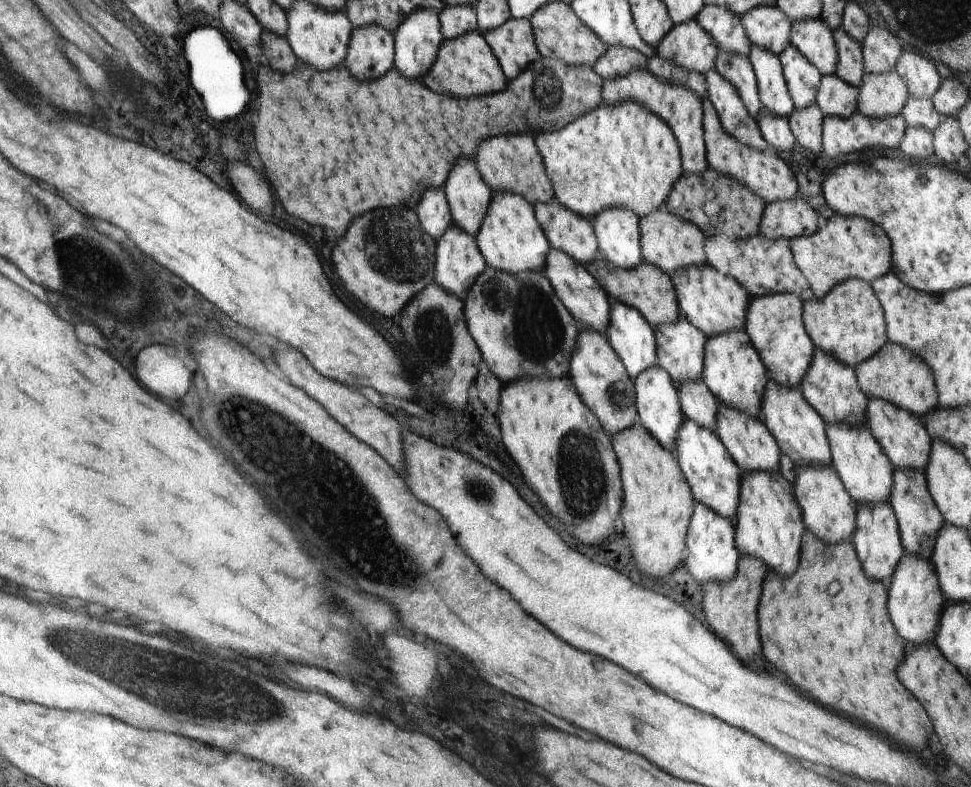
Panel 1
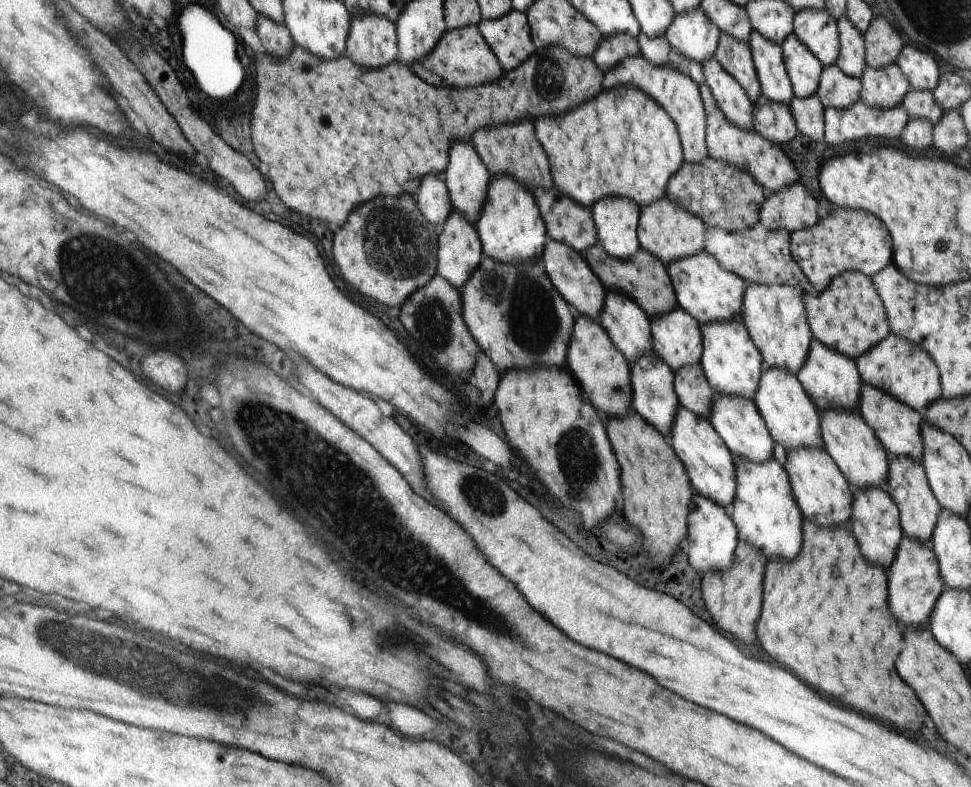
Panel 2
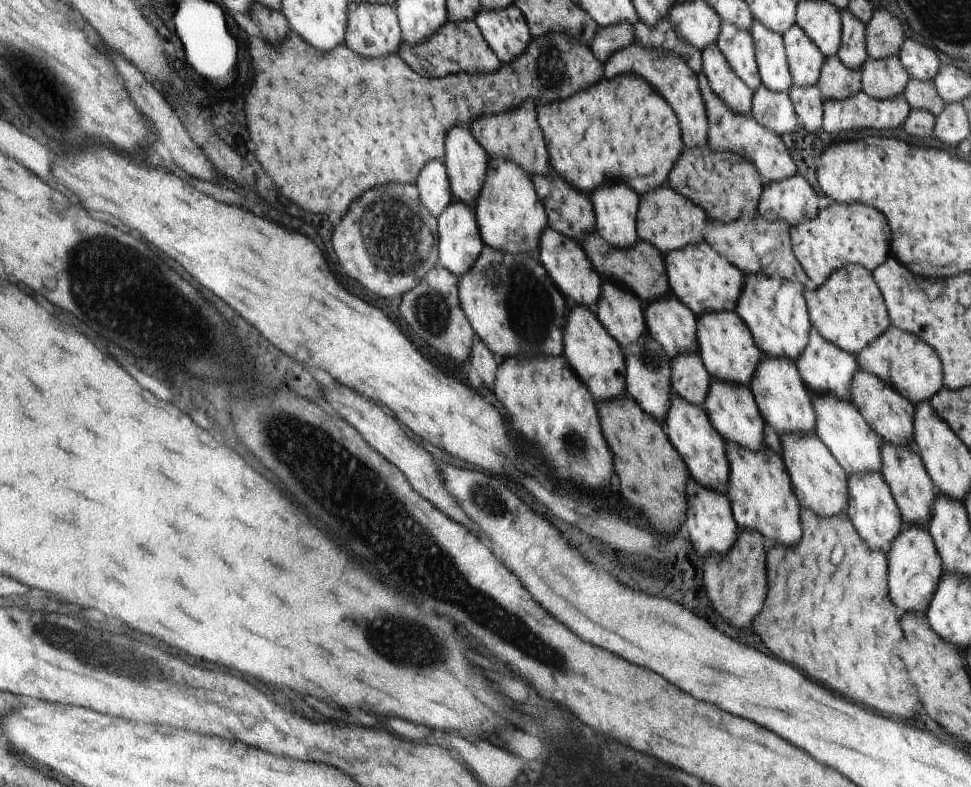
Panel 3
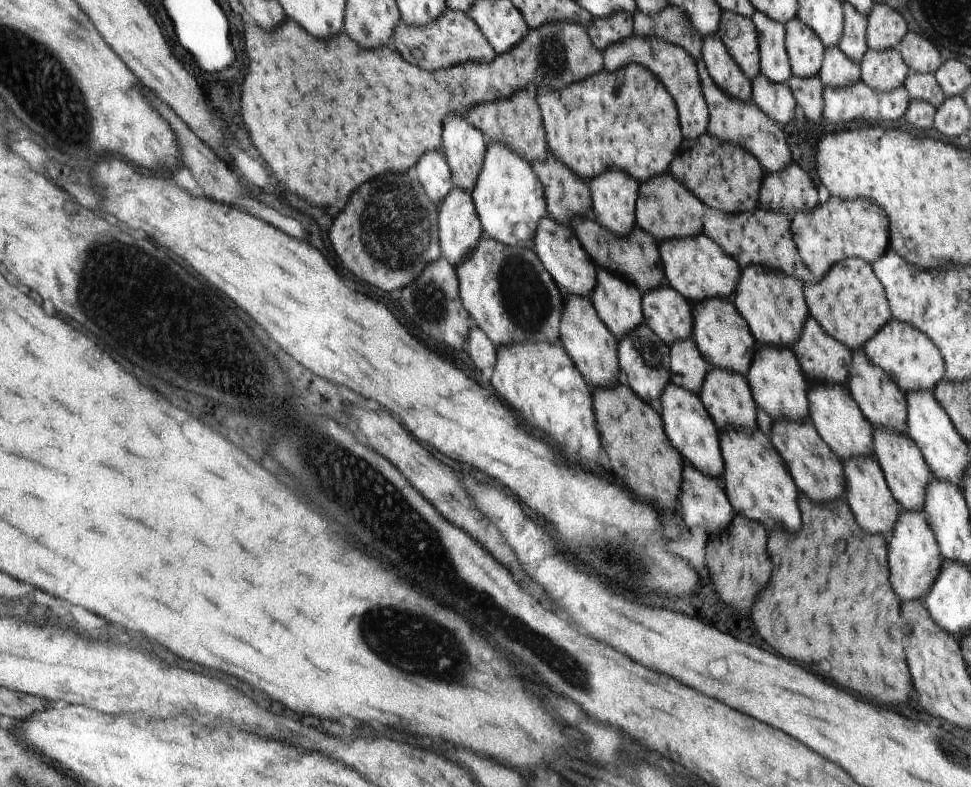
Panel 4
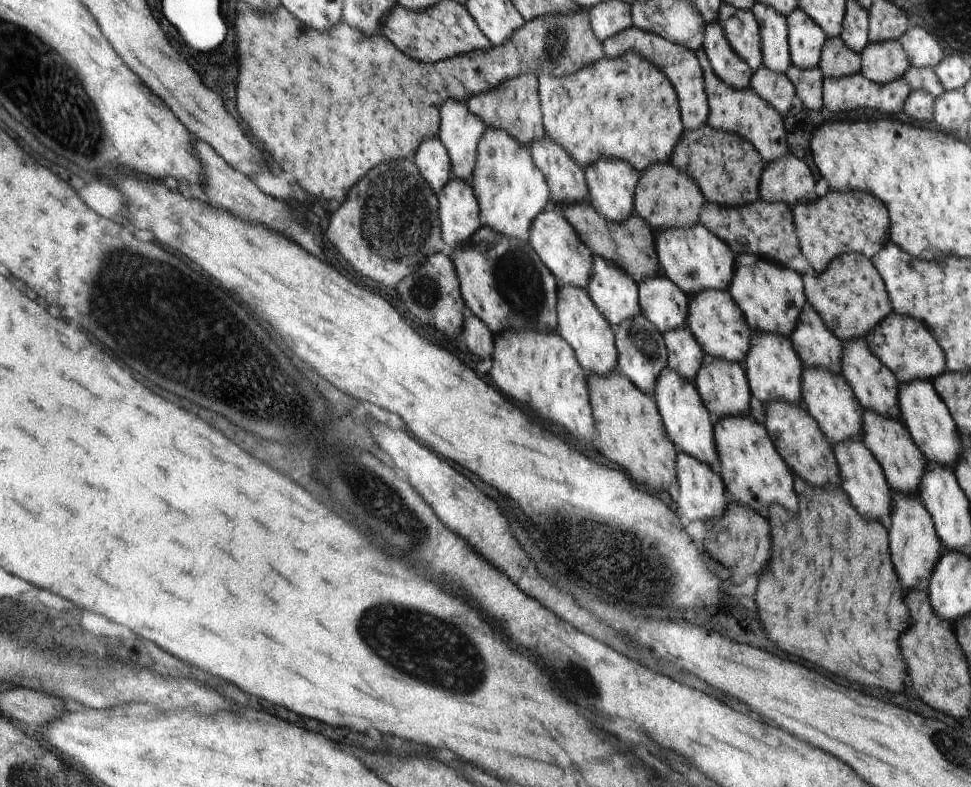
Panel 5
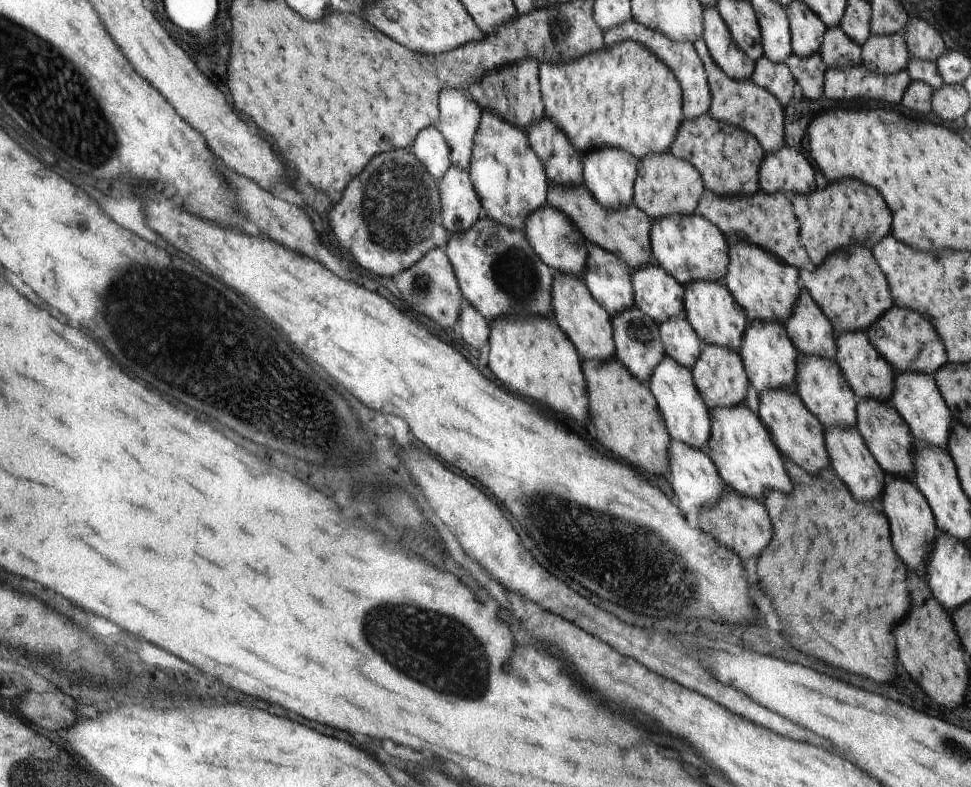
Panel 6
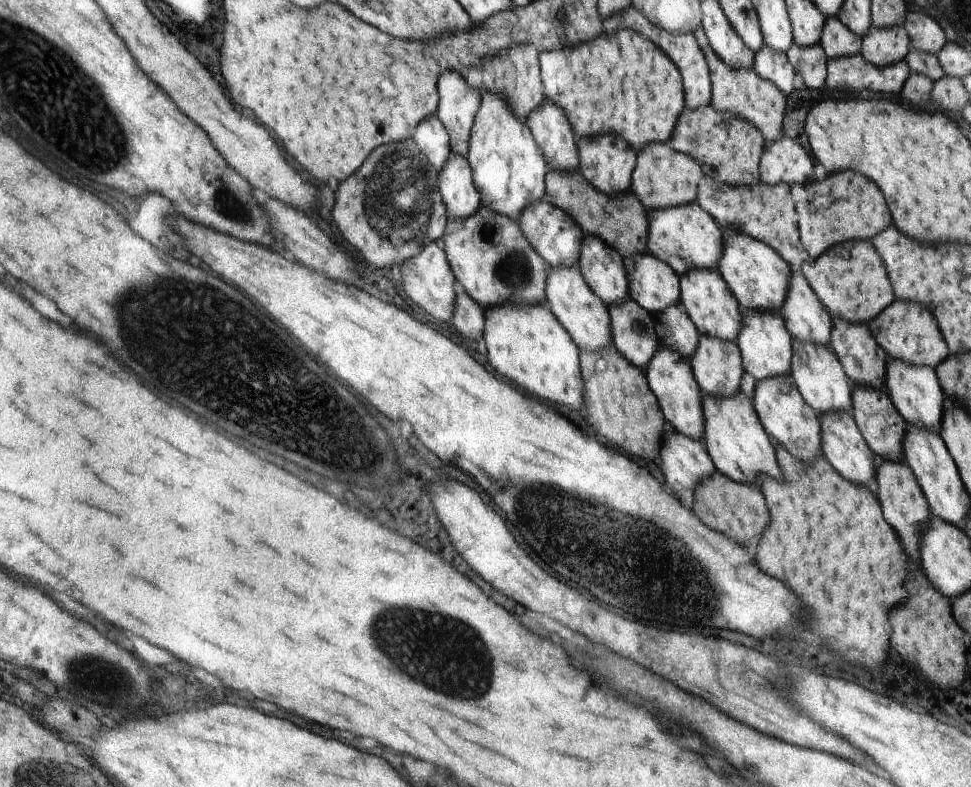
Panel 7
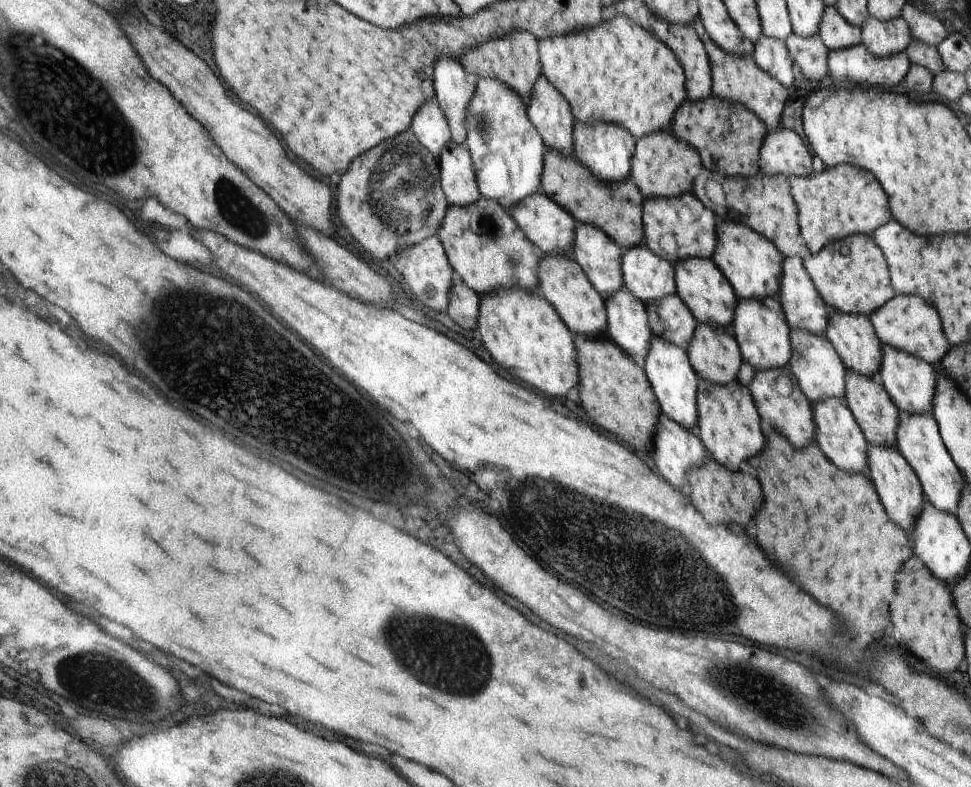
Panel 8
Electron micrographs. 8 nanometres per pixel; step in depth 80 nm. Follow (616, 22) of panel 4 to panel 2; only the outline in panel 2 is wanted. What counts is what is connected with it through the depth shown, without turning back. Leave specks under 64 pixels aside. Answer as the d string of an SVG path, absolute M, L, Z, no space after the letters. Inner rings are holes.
M616 33L612 37L602 36L592 60L605 72L632 55L640 55L637 40L628 33Z

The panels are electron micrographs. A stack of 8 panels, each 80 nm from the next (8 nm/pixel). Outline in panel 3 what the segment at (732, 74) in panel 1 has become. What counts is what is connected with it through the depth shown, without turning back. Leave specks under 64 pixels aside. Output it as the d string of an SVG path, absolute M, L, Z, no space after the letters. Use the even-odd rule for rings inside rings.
M724 22L716 45L725 56L732 72L737 74L738 78L741 78L751 91L756 92L758 86L761 86L761 79L756 66L754 44L750 34L751 32L748 30L740 30L734 24Z

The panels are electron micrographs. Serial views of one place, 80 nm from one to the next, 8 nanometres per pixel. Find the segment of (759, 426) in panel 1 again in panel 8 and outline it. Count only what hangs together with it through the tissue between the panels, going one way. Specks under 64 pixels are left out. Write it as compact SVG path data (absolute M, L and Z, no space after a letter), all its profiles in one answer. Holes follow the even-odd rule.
M697 323L690 344L685 348L694 370L704 380L730 385L736 380L742 357L736 338L710 323Z

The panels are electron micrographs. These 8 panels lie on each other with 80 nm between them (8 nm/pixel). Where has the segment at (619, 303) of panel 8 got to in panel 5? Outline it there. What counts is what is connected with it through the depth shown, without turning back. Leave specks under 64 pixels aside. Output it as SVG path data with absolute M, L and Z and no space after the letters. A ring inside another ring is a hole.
M641 314L626 319L615 329L617 330L617 349L620 351L618 370L640 390L654 398L653 392L656 389L657 378L660 377L661 370L666 368L669 362L669 358L666 358L667 346L664 346L662 334L653 322Z

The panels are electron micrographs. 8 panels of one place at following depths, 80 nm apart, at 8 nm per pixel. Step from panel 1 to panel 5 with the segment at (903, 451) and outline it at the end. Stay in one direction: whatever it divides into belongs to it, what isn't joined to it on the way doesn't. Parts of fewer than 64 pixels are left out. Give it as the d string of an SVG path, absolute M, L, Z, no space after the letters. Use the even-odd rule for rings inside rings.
M860 337L844 342L844 357L841 358L841 372L846 382L853 387L858 402L864 409L874 409L883 415L900 418L900 382L896 375L870 350L866 339Z

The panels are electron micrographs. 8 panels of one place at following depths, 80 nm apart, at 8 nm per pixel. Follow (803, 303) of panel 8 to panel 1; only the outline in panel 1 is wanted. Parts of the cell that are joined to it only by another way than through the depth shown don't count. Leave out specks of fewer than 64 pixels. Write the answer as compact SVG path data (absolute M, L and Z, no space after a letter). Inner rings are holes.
M817 349L804 381L800 384L804 397L821 415L826 424L845 422L849 425L866 425L868 396L859 386L856 369L835 359L832 355Z

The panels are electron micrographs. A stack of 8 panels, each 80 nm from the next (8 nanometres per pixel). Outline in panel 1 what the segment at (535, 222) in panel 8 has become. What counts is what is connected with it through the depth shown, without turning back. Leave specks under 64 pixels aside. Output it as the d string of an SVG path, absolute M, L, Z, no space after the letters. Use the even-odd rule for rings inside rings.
M550 249L544 273L548 276L561 301L577 320L578 326L582 329L594 329L605 334L605 328L610 322L610 304L606 300L604 290L600 288L600 283L594 280L594 276L590 274L587 267L566 254L566 251Z

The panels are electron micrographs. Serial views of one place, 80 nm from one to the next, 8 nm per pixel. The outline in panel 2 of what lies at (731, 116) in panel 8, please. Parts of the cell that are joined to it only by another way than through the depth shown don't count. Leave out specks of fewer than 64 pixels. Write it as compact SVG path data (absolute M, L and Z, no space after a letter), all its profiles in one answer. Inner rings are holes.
M710 157L700 162L684 162L669 181L666 198L698 215L708 228L725 231L752 228L758 223L758 212L764 204L762 185L749 172Z

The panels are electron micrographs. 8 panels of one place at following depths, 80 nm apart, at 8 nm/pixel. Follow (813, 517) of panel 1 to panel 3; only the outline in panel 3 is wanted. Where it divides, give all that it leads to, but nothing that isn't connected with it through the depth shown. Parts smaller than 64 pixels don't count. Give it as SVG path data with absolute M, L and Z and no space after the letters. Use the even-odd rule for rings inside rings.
M815 432L806 436L782 434L779 439L782 445L782 458L785 458L790 478L793 478L793 491L801 506L806 510L814 510L824 518L844 513L848 509L850 498L848 475Z

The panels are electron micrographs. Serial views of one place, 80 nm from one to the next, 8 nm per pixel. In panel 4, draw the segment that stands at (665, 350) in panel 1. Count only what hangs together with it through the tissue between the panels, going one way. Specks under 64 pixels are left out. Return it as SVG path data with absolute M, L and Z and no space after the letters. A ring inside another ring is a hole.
M660 286L644 296L645 322L667 345L692 337L692 305L673 287Z

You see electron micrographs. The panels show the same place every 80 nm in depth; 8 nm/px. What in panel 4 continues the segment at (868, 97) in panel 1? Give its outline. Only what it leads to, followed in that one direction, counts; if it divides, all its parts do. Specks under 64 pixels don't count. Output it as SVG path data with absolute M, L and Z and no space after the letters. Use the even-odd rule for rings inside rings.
M868 50L861 63L861 81L872 90L890 92L905 86L911 71L899 50Z

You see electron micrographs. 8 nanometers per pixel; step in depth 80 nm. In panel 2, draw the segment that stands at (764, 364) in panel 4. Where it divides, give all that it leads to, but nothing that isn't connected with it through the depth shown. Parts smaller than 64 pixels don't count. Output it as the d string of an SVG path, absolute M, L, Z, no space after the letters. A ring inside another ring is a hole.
M765 367L764 371L766 378L762 377L762 394L758 394L758 398L753 398L753 401L757 403L762 418L765 418L773 439L787 451L800 447L822 449L824 440L821 437L820 410L801 385L797 374L780 367Z

